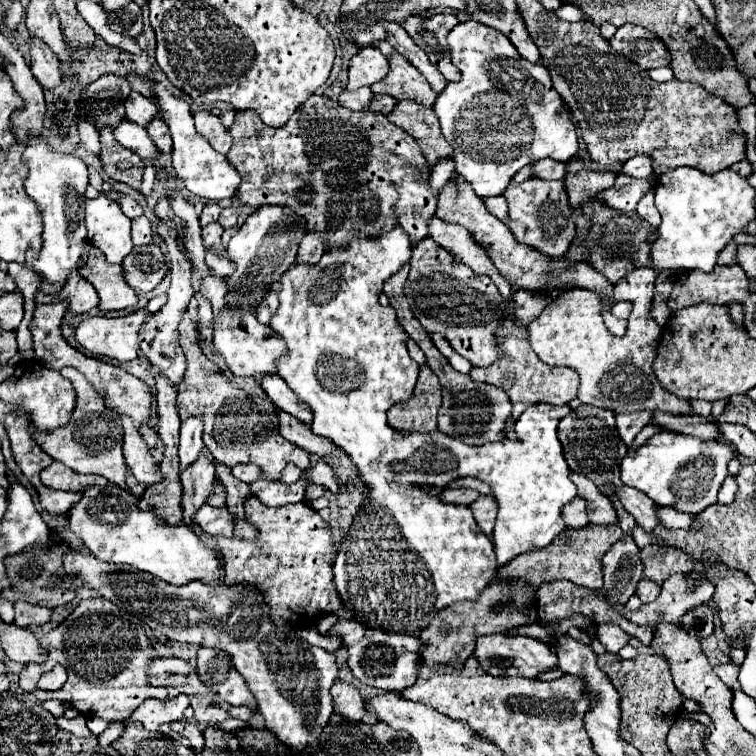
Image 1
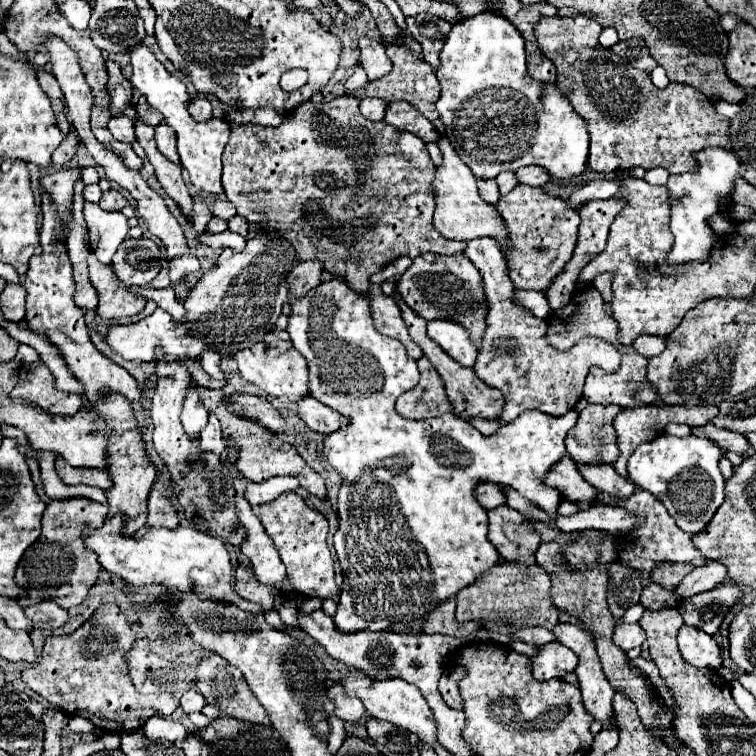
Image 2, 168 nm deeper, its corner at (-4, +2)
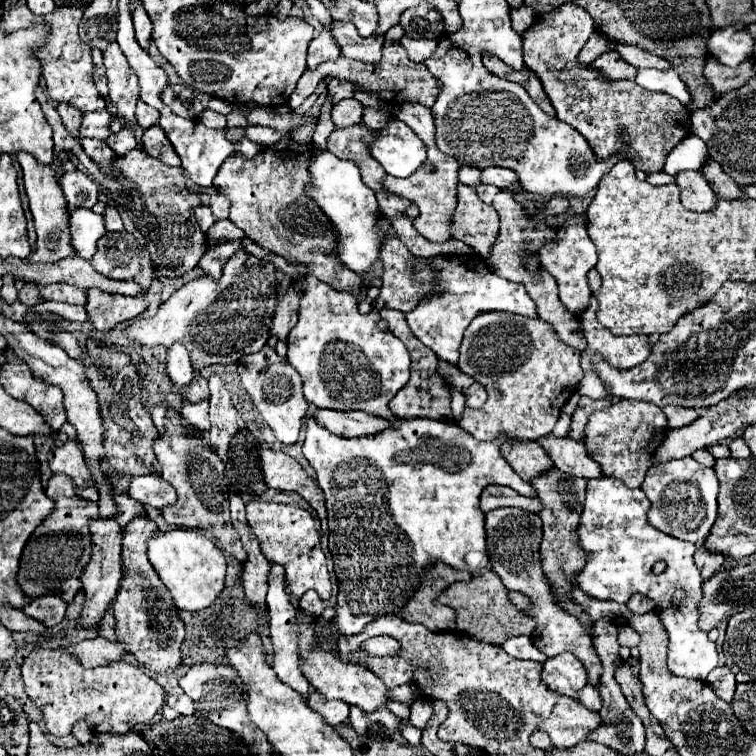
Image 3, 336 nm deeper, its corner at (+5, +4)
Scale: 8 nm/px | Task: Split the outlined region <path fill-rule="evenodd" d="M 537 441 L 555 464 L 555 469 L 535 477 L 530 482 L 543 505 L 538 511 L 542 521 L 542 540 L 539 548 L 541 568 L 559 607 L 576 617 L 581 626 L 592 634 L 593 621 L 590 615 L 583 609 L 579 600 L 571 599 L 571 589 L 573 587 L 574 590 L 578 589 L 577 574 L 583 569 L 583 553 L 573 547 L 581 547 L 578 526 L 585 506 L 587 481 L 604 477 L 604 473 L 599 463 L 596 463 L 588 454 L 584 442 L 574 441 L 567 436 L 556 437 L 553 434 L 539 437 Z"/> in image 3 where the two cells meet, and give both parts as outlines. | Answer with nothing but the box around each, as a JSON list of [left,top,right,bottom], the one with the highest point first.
[[537,434,604,479],[530,468,593,634]]

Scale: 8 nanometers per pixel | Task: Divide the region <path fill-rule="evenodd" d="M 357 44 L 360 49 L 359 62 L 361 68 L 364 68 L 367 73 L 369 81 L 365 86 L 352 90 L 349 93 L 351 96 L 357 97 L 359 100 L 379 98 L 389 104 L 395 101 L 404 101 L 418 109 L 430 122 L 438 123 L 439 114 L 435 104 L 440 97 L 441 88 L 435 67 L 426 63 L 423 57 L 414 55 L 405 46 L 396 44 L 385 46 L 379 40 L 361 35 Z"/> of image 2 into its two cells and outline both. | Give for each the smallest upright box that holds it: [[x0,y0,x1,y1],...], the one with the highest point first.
[[357,35,393,81],[349,44,441,123]]

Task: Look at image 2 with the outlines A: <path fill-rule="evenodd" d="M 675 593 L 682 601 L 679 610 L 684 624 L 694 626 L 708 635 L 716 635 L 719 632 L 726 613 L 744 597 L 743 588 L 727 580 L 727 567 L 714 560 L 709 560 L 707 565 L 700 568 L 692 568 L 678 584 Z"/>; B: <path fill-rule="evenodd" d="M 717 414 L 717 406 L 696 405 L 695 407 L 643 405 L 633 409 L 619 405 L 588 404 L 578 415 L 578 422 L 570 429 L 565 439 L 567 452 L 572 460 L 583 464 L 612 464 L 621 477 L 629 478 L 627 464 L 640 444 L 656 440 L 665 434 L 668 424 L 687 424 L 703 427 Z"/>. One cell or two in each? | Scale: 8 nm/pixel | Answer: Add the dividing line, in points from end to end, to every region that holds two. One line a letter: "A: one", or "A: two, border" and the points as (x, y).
A: two, border (726, 580), (709, 590), (703, 590), (686, 597), (682, 601)
B: two, border (621, 408), (612, 421), (616, 437), (615, 444), (618, 450), (618, 454), (612, 464)

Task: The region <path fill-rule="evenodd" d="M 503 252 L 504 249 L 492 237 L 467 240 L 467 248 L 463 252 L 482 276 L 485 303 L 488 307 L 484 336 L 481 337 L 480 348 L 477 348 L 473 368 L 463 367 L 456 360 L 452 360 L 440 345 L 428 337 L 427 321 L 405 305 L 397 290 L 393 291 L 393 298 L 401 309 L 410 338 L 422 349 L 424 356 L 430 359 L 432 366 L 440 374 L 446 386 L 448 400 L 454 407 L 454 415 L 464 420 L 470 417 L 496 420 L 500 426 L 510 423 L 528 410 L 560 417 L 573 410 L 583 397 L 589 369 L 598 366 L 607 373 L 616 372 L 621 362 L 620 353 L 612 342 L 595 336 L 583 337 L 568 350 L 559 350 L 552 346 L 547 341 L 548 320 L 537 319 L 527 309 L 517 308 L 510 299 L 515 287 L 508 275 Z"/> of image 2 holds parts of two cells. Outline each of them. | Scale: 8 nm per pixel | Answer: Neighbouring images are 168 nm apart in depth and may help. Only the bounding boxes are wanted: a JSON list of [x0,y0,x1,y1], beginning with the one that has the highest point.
[[463,237,620,426],[393,290,505,421]]

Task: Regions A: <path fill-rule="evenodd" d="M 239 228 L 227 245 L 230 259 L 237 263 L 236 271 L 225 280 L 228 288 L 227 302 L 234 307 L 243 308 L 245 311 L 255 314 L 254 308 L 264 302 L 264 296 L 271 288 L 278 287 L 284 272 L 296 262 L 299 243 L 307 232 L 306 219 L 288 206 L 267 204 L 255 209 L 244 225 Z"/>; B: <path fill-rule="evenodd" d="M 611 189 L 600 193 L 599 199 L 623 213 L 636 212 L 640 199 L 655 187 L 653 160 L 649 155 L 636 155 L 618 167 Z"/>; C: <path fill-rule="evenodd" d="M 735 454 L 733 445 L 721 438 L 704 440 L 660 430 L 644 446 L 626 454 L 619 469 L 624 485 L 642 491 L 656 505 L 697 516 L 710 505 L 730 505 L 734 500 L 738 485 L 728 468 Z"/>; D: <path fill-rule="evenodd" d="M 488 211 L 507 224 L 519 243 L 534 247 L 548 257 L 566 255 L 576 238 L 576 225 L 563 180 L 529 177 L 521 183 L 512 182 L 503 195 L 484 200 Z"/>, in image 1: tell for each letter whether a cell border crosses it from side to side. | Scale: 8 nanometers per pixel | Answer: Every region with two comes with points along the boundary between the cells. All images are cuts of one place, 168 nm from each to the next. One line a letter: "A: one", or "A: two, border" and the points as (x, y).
A: one
B: two, border (618, 173), (623, 172), (638, 178), (653, 174)
C: two, border (728, 473), (716, 495), (717, 502)
D: two, border (503, 195), (508, 206), (509, 220), (507, 223)

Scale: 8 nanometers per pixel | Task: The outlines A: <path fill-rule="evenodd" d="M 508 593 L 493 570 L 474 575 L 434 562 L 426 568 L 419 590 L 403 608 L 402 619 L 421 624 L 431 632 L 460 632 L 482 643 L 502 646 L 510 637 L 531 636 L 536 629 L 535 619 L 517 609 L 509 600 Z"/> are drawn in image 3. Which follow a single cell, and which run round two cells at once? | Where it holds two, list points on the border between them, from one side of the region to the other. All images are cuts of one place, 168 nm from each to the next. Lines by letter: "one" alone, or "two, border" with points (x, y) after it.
A: two, border (474, 575), (469, 580), (453, 582), (437, 599), (451, 609), (456, 631)

